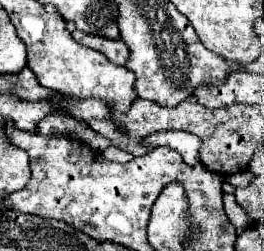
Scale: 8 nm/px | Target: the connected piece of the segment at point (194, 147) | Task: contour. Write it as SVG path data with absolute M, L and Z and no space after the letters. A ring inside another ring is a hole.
M152 133L150 137L142 139L142 145L158 147L158 145L168 145L170 149L176 149L186 165L198 165L198 151L202 145L202 139L192 133Z

